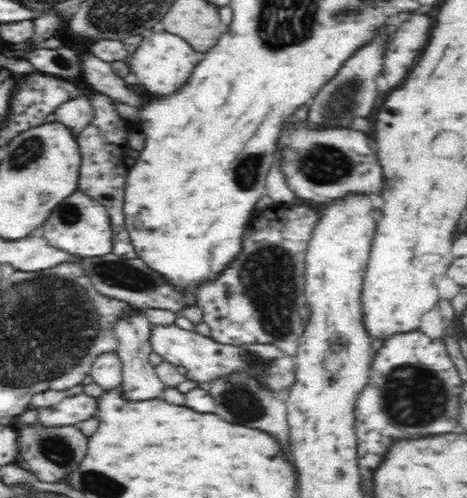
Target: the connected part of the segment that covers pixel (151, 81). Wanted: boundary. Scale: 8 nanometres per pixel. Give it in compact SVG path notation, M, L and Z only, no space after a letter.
M152 32L148 38L141 41L138 50L132 54L132 58L129 56L127 63L130 64L130 72L137 76L140 84L154 96L160 96L173 94L179 90L187 82L195 66L200 63L200 58L198 52L194 52L190 47L189 42L179 35L170 32Z

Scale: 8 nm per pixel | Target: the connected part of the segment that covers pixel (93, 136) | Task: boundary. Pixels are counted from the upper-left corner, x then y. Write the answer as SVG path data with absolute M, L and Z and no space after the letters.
M101 94L92 98L91 104L94 111L92 122L77 138L78 153L81 157L78 189L85 192L90 198L96 199L108 211L112 229L112 253L121 259L133 259L136 258L136 253L124 224L123 213L126 168L120 162L114 164L116 158L114 158L114 154L110 154L114 144L126 144L129 126L122 116L114 111L114 107L108 99L108 96Z

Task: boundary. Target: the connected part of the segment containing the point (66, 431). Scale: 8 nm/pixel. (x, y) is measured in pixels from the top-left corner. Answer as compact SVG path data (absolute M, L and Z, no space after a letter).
M15 424L18 428L18 442L20 444L20 465L29 470L42 482L59 482L64 479L68 472L72 472L82 462L87 451L88 437L86 437L80 426L48 426L46 424Z

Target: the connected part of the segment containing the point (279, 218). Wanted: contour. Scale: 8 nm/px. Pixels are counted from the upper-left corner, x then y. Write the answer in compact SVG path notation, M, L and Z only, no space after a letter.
M274 203L271 207L257 210L251 220L249 229L245 234L244 252L237 258L236 262L232 263L227 271L223 272L213 283L204 283L199 290L200 307L203 307L204 318L203 321L210 327L210 339L220 345L236 346L248 348L252 345L274 345L288 356L296 358L298 354L300 339L303 337L304 331L307 329L307 324L311 320L312 309L308 306L308 301L305 295L305 256L307 253L307 244L312 228L319 218L311 207L298 205L292 203Z

